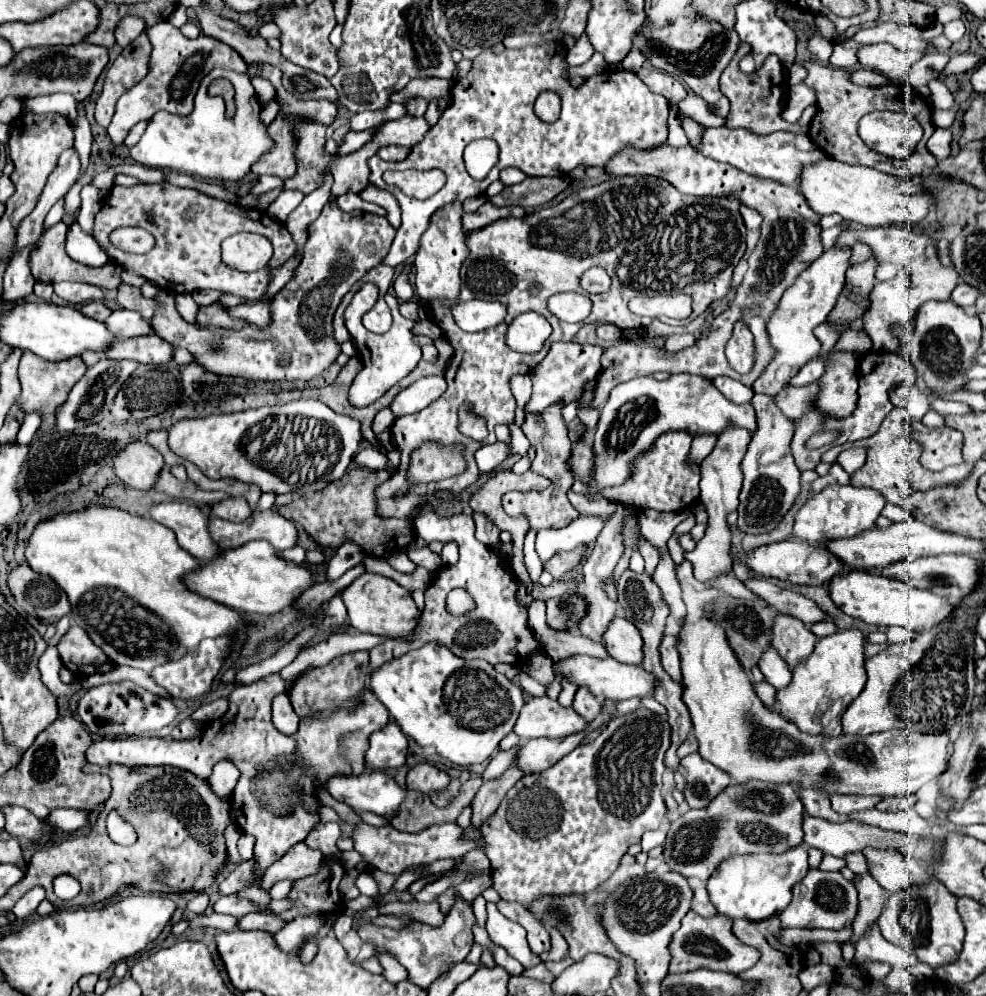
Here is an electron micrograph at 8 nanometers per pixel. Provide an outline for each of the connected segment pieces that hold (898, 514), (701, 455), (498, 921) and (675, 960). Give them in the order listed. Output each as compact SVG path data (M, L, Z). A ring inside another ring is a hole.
M887 504L887 506L883 508L883 516L887 516L887 518L893 520L893 522L901 522L901 520L909 518L907 512L903 512L901 508L897 508L897 506L893 506L893 504Z
M693 436L693 444L691 444L691 462L699 464L701 460L705 460L707 454L711 454L713 446L715 446L717 436Z
M487 902L487 926L485 928L489 932L489 938L495 944L503 946L515 960L525 960L525 968L533 968L541 962L541 958L529 950L525 928L513 920L507 920L493 902Z
M689 910L687 916L681 920L681 928L675 932L669 944L669 952L671 952L671 964L669 964L671 974L683 974L699 968L737 974L755 966L755 962L761 956L755 948L745 946L743 942L737 940L737 936L731 930L731 920L727 916L715 914L711 918L703 918L693 910Z

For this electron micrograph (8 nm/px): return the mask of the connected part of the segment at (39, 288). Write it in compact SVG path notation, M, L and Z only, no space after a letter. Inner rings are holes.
M36 282L34 285L33 293L35 296L50 302L51 298L54 294L54 289L53 285L49 283L44 283L44 282ZM49 296L49 298L47 298Z

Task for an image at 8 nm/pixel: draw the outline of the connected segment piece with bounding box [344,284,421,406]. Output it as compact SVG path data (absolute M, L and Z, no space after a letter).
M365 284L355 296L353 296L350 304L344 312L345 326L351 334L351 340L357 348L357 356L361 356L361 364L363 370L357 374L351 390L349 390L349 398L353 406L367 406L373 404L377 398L381 398L395 382L403 380L421 360L421 346L413 340L413 326L417 324L415 320L407 320L401 316L399 312L399 300L393 294L385 294L385 302L391 308L393 314L393 326L389 332L385 334L371 334L369 330L365 330L362 324L363 314L375 304L377 300L377 288L373 284Z

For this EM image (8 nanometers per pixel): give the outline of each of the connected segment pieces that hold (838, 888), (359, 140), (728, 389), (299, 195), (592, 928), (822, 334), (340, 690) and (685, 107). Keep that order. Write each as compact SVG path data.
M809 870L809 874L793 888L791 904L779 914L783 928L827 928L843 930L849 928L857 916L859 900L853 882L845 880L841 872Z
M377 127L360 132L350 131L346 134L337 154L341 154L341 156L343 156L343 154L349 154L349 152L359 150L363 144L367 144L367 142L373 138L375 130L377 130Z
M717 376L717 378L713 378L713 382L715 382L715 386L725 394L725 396L729 396L729 400L745 400L745 402L749 402L751 398L753 398L753 392L751 392L751 388L747 388L747 386L743 386L741 382L737 382L737 380L733 380L733 378L729 378L729 376Z
M283 190L277 198L275 198L275 202L267 208L267 212L273 216L273 218L277 218L277 220L287 220L287 216L301 204L301 200L303 200L303 192L299 192L299 190Z
M571 894L571 896L563 896L563 898L539 898L529 906L529 910L537 918L541 918L543 922L547 922L551 926L557 926L561 930L561 934L565 936L565 940L569 944L569 956L575 962L585 958L591 952L611 956L611 958L627 958L627 956L619 954L619 950L607 938L605 928L601 926L601 918L599 918L599 904L587 906L583 894Z
M825 322L823 326L817 326L815 336L819 338L821 343L821 356L827 355L835 346L839 340L839 334L841 334L841 332L839 332L839 330L835 330L835 328L829 328L829 326L827 326L827 322Z
M351 652L337 656L329 664L303 674L287 694L299 716L309 716L315 712L331 712L343 706L351 708L359 692L365 688L367 674L369 674L369 652Z
M687 88L687 96L683 100L679 100L677 106L679 106L681 114L687 114L687 116L695 118L697 122L701 122L701 124L705 124L709 128L711 126L723 126L725 124L725 118L711 114L707 102L705 100L699 100L699 96L695 96L695 92L691 92L689 88Z

